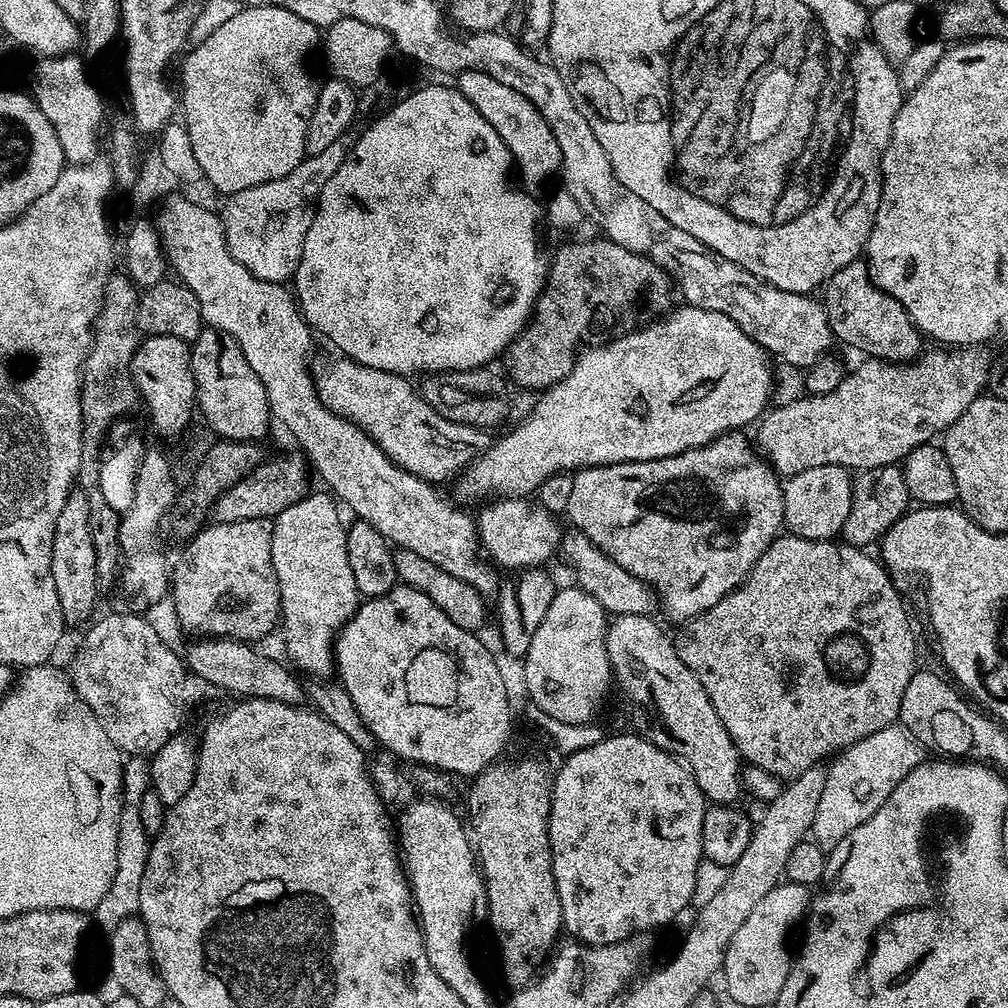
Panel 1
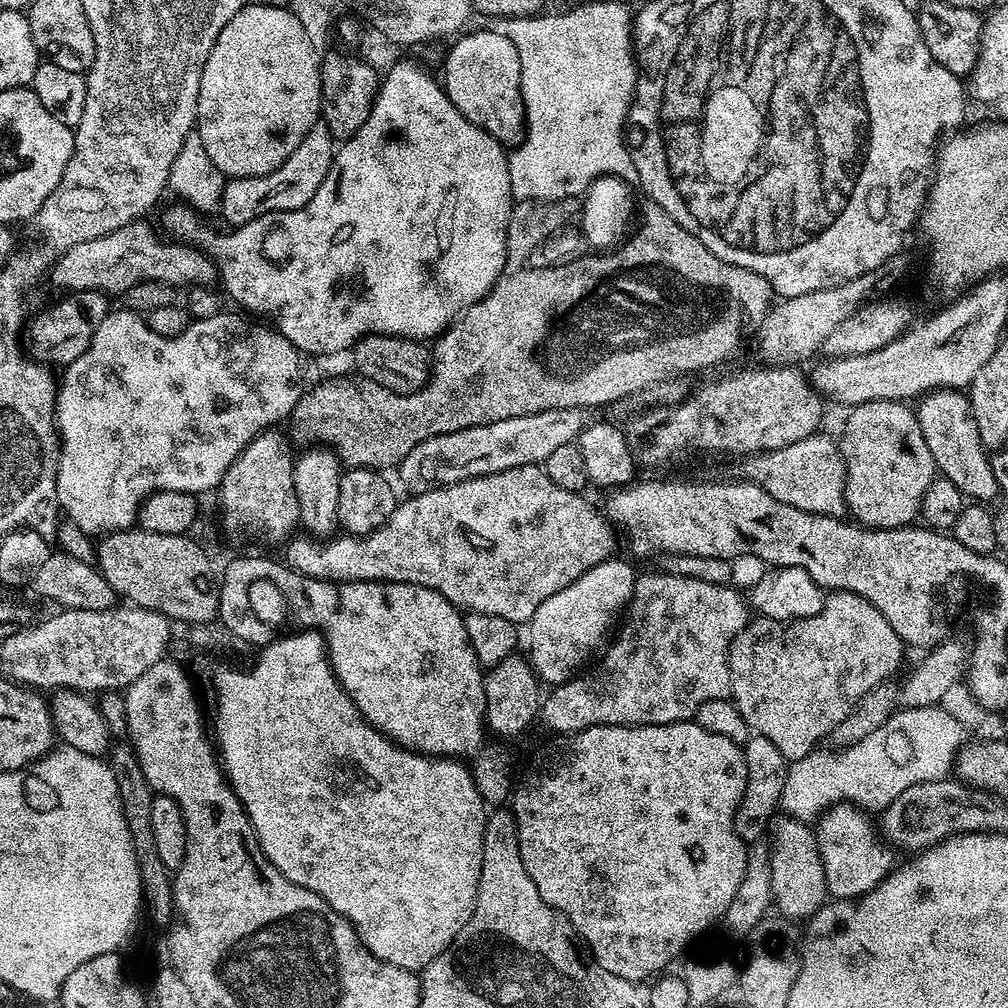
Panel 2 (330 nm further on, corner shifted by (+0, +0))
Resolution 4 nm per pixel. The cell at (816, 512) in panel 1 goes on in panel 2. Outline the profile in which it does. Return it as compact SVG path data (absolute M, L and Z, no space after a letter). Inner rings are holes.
M871 400L855 405L844 424L844 437L838 440L845 466L845 502L851 519L866 528L902 528L911 525L921 515L923 496L938 476L934 454L922 438L915 411L898 400Z

